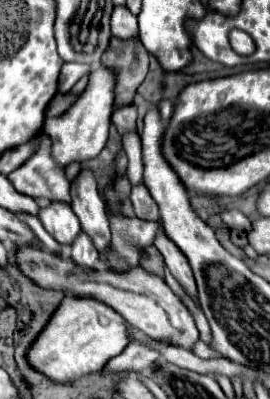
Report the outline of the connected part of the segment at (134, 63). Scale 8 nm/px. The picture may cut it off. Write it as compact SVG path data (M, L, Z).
M136 36L134 40L110 38L106 52L102 54L102 64L116 70L116 106L130 104L136 88L142 84L148 72L148 50Z

